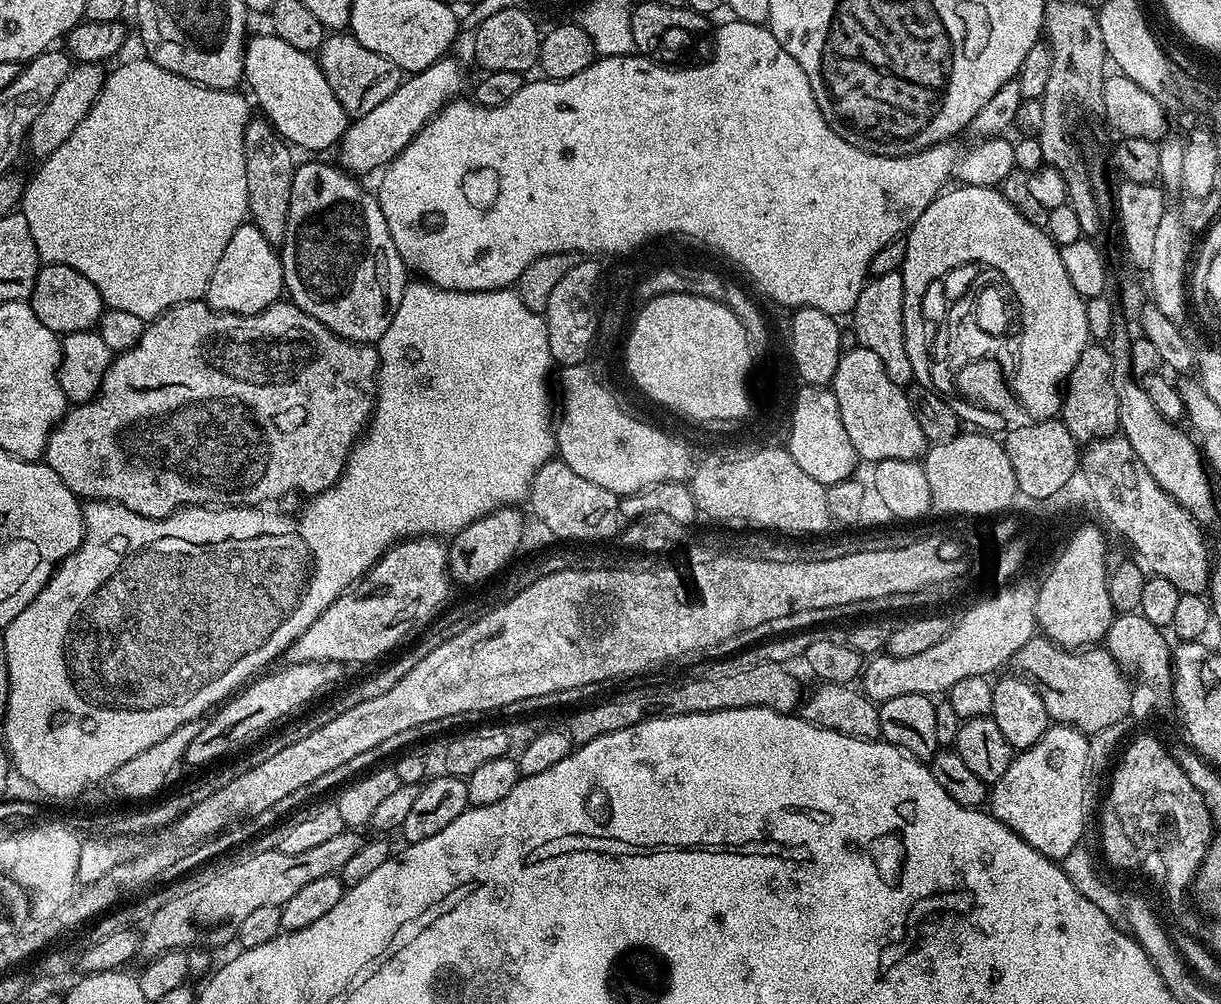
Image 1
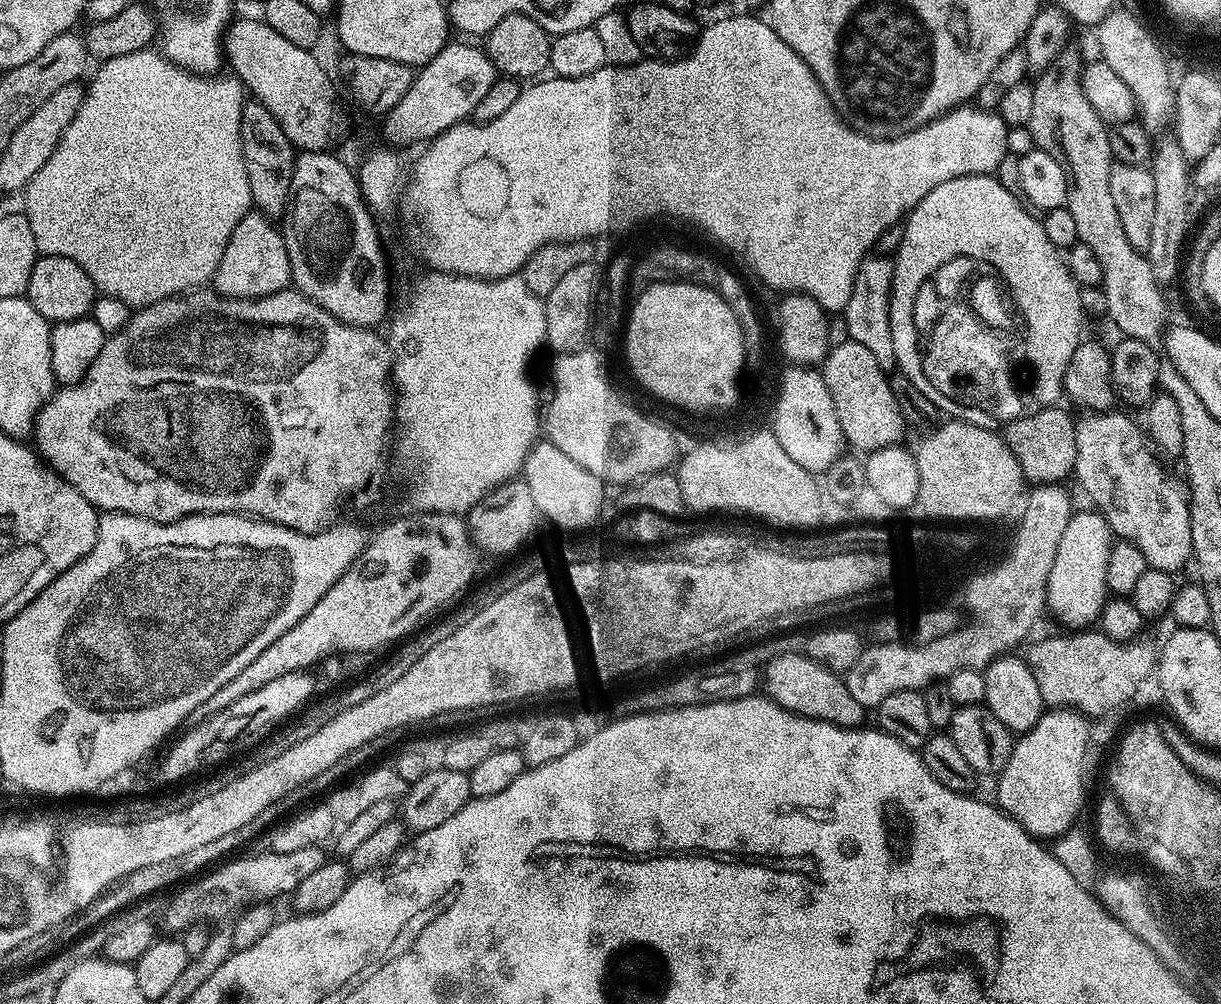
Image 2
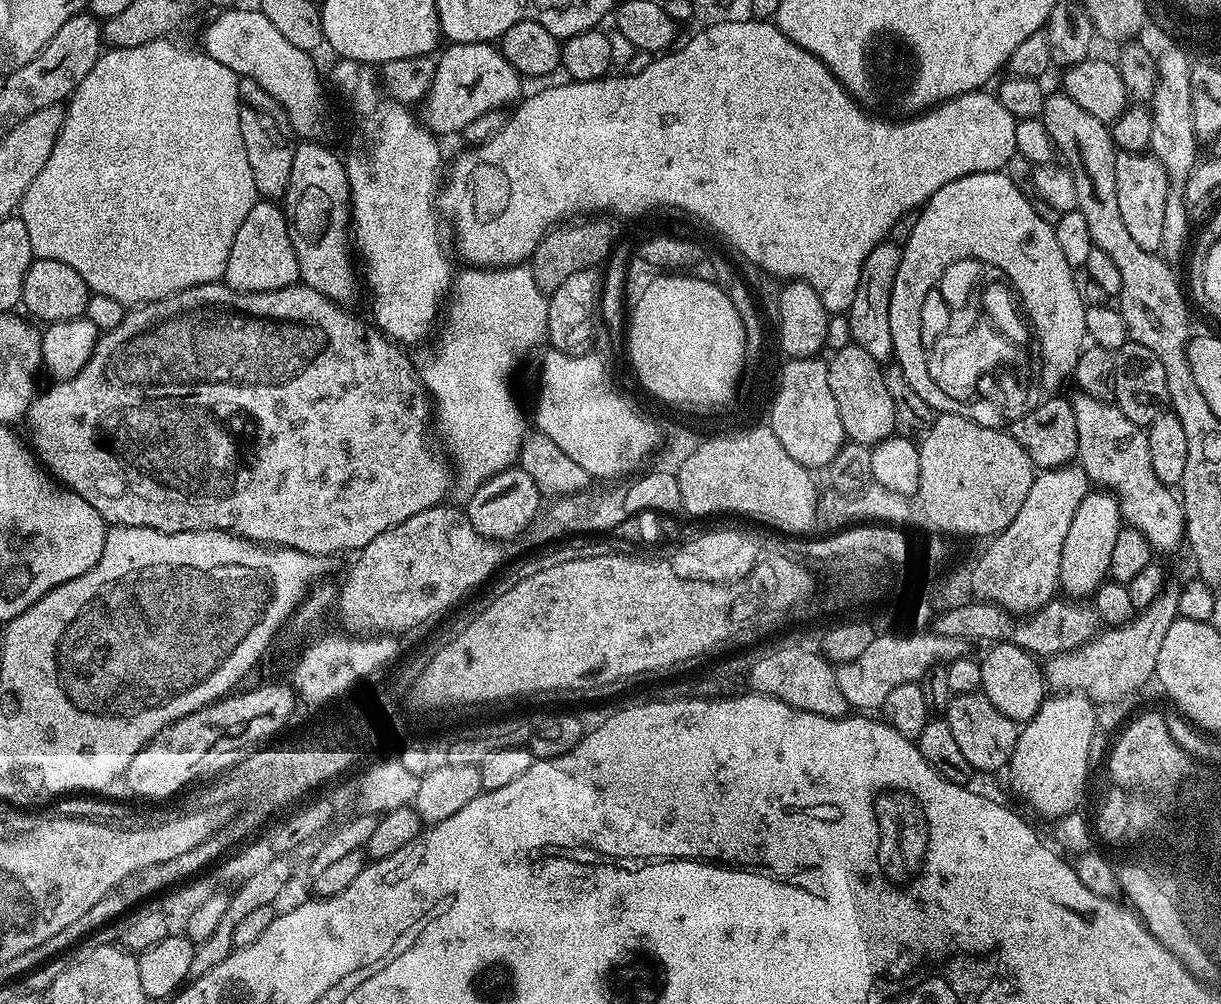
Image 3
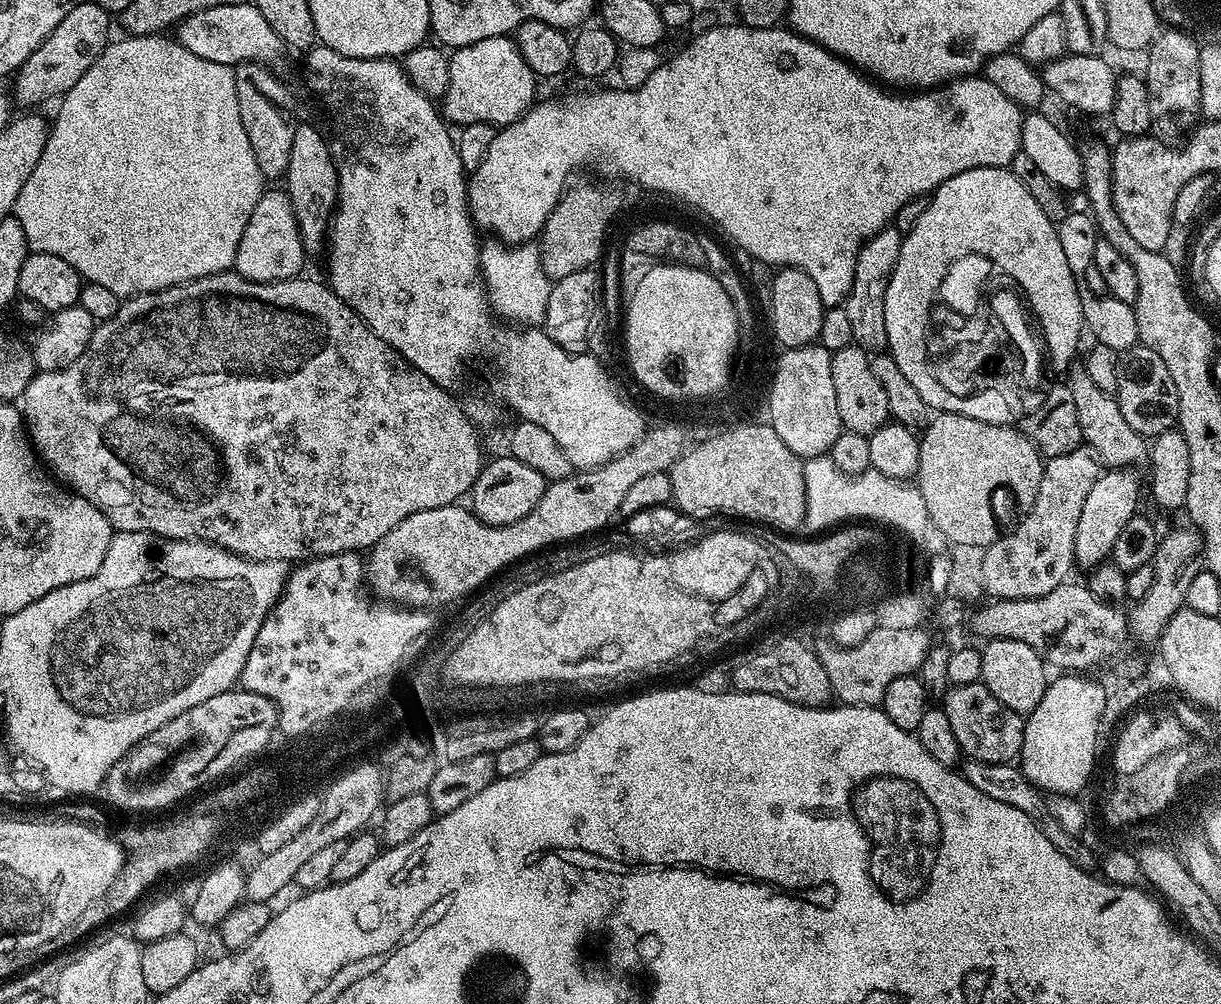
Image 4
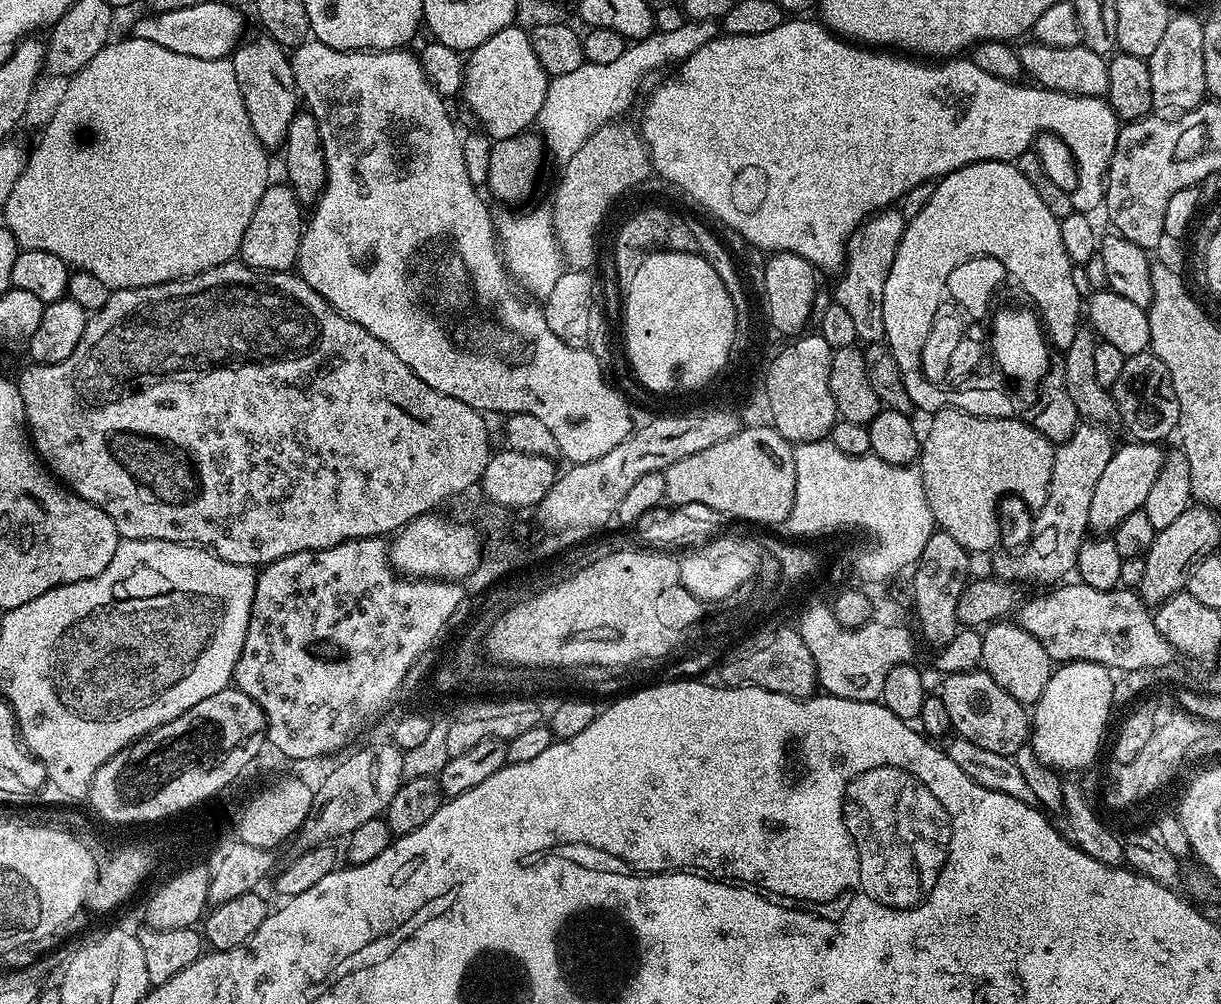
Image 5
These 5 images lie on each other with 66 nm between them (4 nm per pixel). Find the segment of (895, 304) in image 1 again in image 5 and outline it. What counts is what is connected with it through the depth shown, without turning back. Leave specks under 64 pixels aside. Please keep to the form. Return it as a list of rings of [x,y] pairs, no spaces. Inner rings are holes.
[[[893,206],[869,216],[848,239],[848,251],[839,273],[841,276],[836,284],[834,300],[842,306],[842,310],[850,313],[857,341],[865,345],[878,344],[884,340],[886,322],[882,322],[882,290],[886,286],[890,266],[894,266],[894,254],[898,254],[905,223],[899,207]]]

